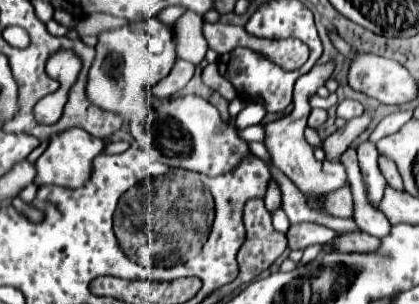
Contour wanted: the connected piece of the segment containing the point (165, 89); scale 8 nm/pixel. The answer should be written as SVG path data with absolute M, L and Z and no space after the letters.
M177 59L173 69L169 71L167 77L163 77L153 89L151 89L151 97L155 99L167 99L167 97L173 97L177 95L193 77L195 73L195 65L189 63L189 61L183 61L183 59Z

